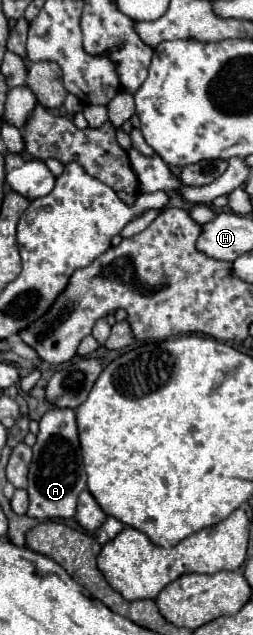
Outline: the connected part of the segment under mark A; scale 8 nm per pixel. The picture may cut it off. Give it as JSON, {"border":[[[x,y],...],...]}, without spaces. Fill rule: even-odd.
{"border":[[[50,408],[40,418],[40,432],[36,444],[32,446],[34,458],[28,474],[28,494],[30,508],[28,516],[38,520],[50,518],[72,518],[76,514],[76,500],[82,490],[86,490],[86,472],[80,454],[76,414],[72,408]]]}

